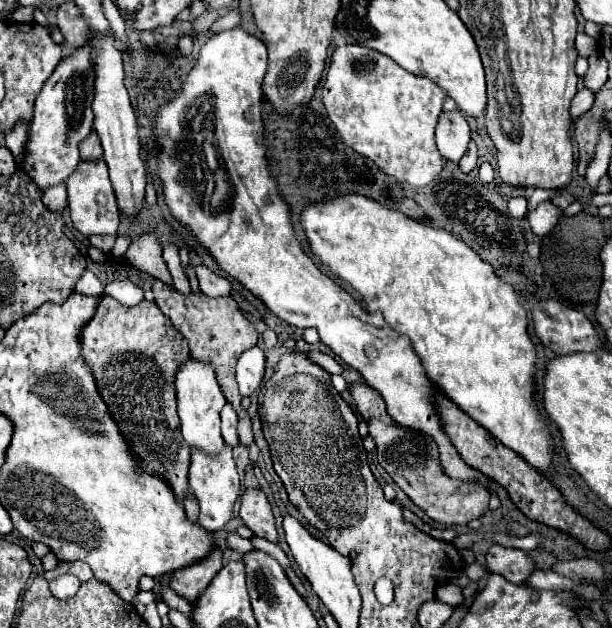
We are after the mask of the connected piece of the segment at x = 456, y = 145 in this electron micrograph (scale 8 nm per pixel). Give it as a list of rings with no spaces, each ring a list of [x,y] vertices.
[[[459,110],[443,112],[439,116],[439,124],[435,130],[435,142],[445,160],[459,162],[467,152],[467,144],[471,140],[469,124]]]

